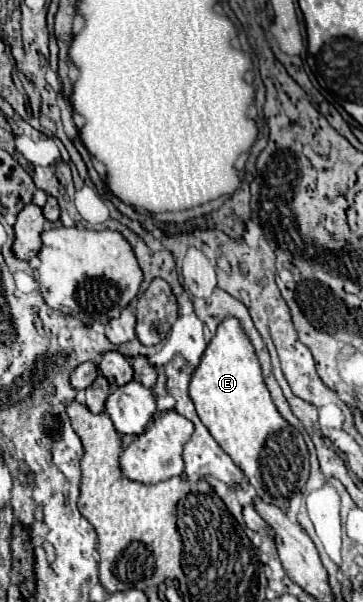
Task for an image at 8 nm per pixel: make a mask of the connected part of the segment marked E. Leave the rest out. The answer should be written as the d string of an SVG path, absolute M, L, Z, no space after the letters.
M227 316L217 326L215 336L193 372L189 394L201 422L241 468L259 498L277 508L287 508L289 494L307 482L309 450L303 434L295 430L273 404L263 382L255 348L235 316Z

